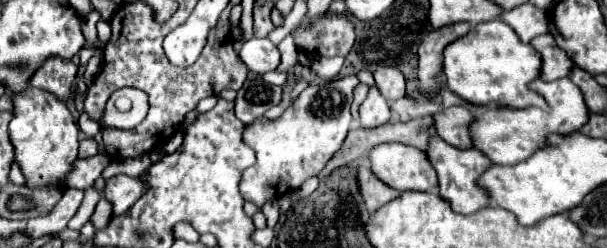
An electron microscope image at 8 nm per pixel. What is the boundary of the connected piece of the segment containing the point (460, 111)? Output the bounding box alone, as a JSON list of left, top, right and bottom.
[434,106,474,148]

